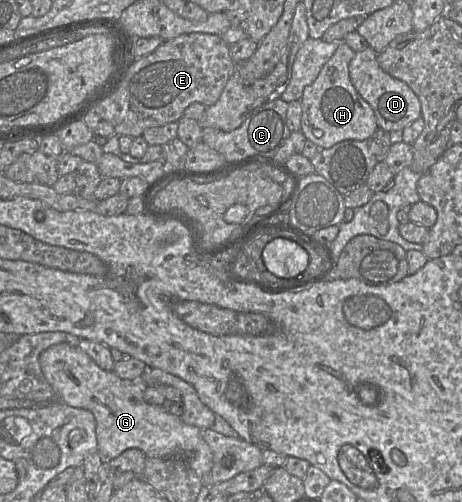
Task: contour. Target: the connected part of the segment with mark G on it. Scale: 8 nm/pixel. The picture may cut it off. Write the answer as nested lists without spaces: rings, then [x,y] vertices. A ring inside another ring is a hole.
[[[67,343],[56,344],[43,351],[39,363],[58,401],[74,408],[89,410],[93,414],[96,421],[97,452],[104,460],[112,460],[131,448],[140,449],[150,458],[180,457],[201,479],[202,485],[206,484],[213,466],[213,453],[203,438],[203,430],[186,424],[180,417],[166,412],[162,406],[147,403],[144,399],[144,386],[139,381],[124,380],[113,371],[103,370],[78,346]]]

